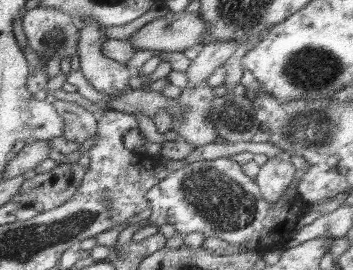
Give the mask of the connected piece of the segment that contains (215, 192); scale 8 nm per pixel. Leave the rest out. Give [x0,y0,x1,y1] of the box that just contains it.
[145,158,306,252]

